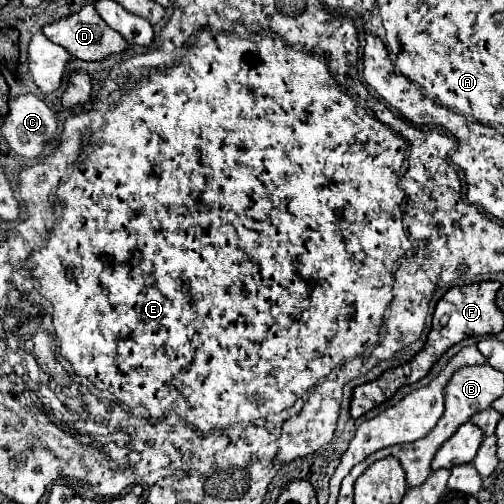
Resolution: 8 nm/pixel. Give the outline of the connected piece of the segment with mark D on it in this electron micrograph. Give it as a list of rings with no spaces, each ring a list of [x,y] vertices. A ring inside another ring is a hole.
[[[84,6],[78,14],[72,14],[68,18],[62,18],[62,20],[58,20],[54,24],[44,26],[42,32],[52,42],[64,46],[74,58],[80,58],[84,62],[102,62],[112,54],[122,54],[130,46],[116,30],[112,30],[108,24],[104,24],[104,20],[98,16],[94,6]]]

